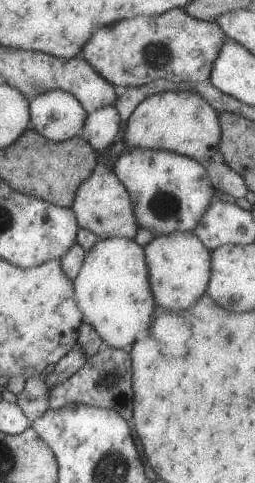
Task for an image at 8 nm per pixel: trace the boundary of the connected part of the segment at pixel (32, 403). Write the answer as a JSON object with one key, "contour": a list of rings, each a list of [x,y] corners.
{"contour":[[[33,376],[26,379],[23,391],[18,395],[17,405],[32,423],[39,416],[50,410],[50,387],[45,383],[45,376]]]}

